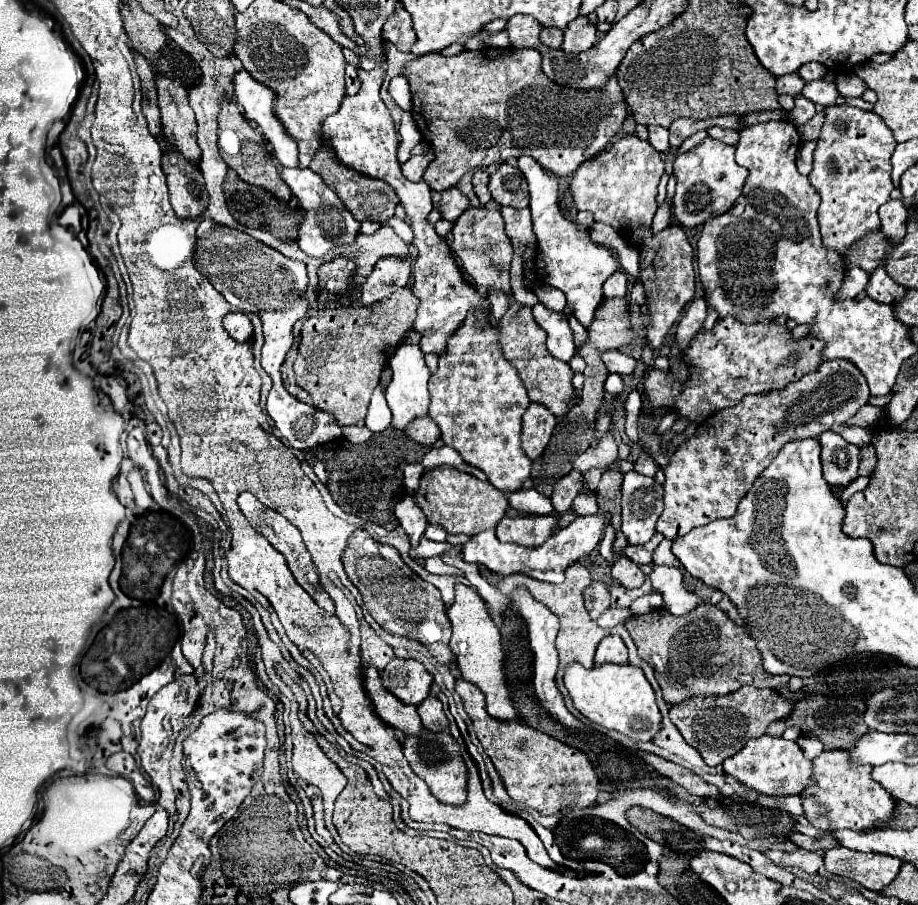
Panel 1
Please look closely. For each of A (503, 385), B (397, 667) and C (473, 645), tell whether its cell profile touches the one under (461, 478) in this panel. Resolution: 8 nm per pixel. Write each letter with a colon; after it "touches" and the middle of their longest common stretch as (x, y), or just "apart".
A: touches (494, 486)
B: apart
C: apart

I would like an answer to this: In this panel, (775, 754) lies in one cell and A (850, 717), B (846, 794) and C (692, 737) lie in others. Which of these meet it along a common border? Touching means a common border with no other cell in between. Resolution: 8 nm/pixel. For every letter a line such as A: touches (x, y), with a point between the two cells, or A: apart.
A: touches (773, 735)
B: touches (813, 778)
C: touches (742, 748)

